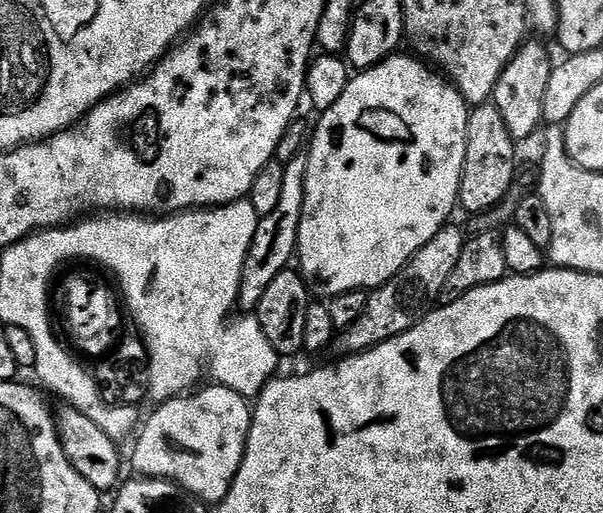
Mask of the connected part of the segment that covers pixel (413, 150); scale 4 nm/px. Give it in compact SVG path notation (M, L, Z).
M394 53L366 71L356 72L350 78L347 89L343 89L343 97L331 105L331 109L320 112L317 128L312 128L311 142L308 144L309 164L305 174L305 200L303 201L303 217L297 234L296 262L309 290L317 297L332 297L339 293L352 291L376 291L387 281L391 281L439 233L441 227L450 222L454 207L458 206L457 194L459 181L463 173L463 161L467 157L467 121L471 110L463 96L458 93L452 83L446 81L428 62L414 57L412 54Z

